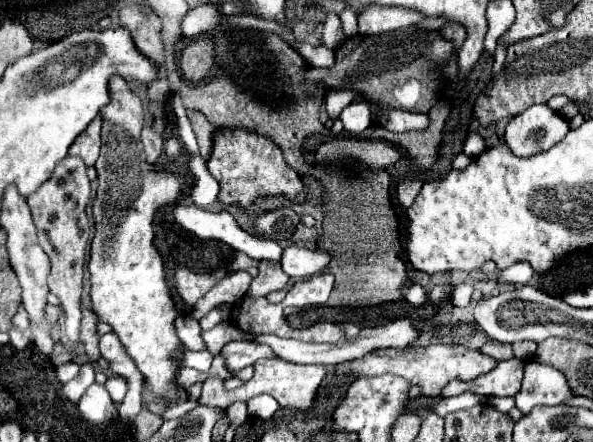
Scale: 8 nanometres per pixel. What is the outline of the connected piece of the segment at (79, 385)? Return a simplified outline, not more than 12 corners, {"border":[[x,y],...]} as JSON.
{"border":[[91,364],[67,384],[57,388],[57,396],[77,404],[83,392],[95,382]]}

